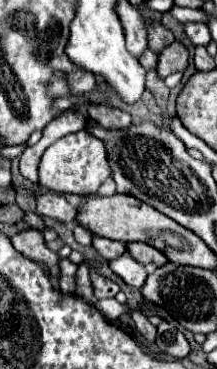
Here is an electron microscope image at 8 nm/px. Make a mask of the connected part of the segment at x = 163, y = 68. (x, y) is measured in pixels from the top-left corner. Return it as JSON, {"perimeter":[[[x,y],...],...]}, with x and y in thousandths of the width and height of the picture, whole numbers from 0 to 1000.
{"perimeter":[[[788,117],[760,138],[733,144],[733,176],[724,176],[733,209],[770,209],[816,192],[843,198],[862,182],[871,182],[871,138],[853,122]]]}

